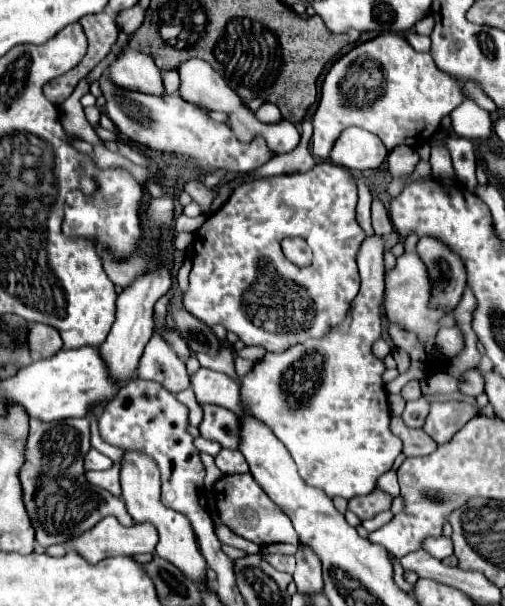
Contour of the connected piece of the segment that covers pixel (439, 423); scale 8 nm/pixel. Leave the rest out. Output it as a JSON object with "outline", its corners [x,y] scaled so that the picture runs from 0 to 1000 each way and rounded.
{"outline":[[[859,663],[838,700],[838,710],[865,729],[865,736],[889,729],[929,690],[949,677],[921,663]]]}

